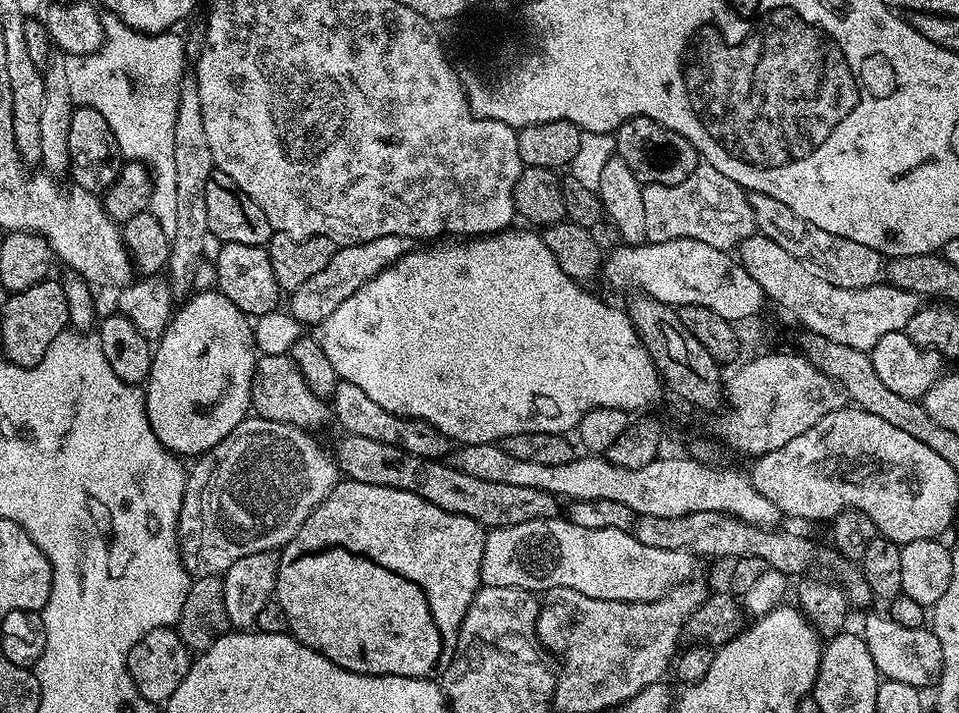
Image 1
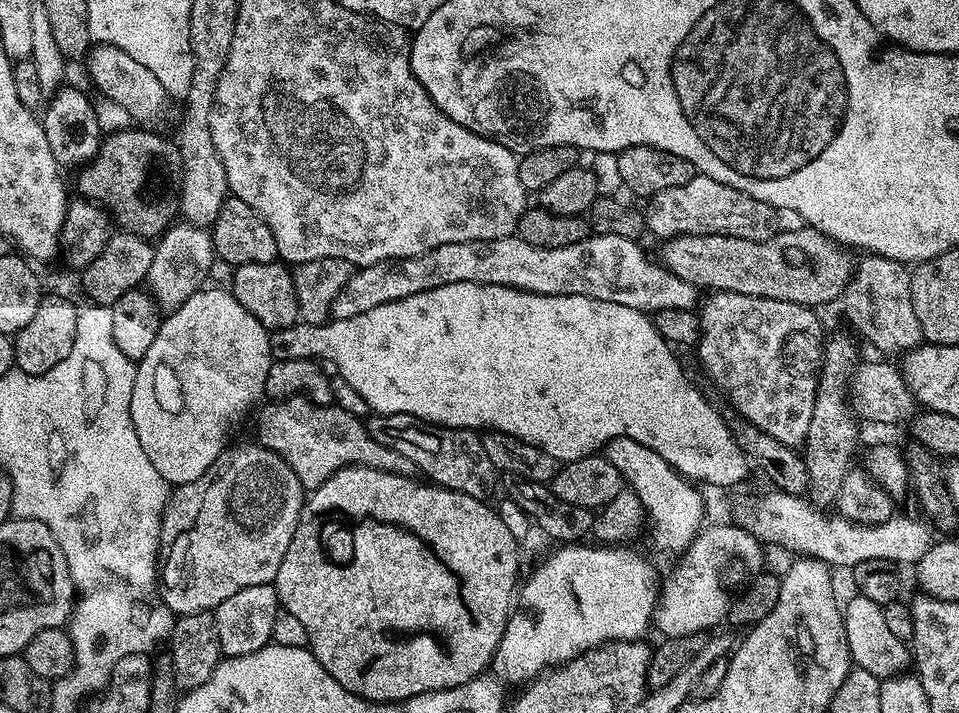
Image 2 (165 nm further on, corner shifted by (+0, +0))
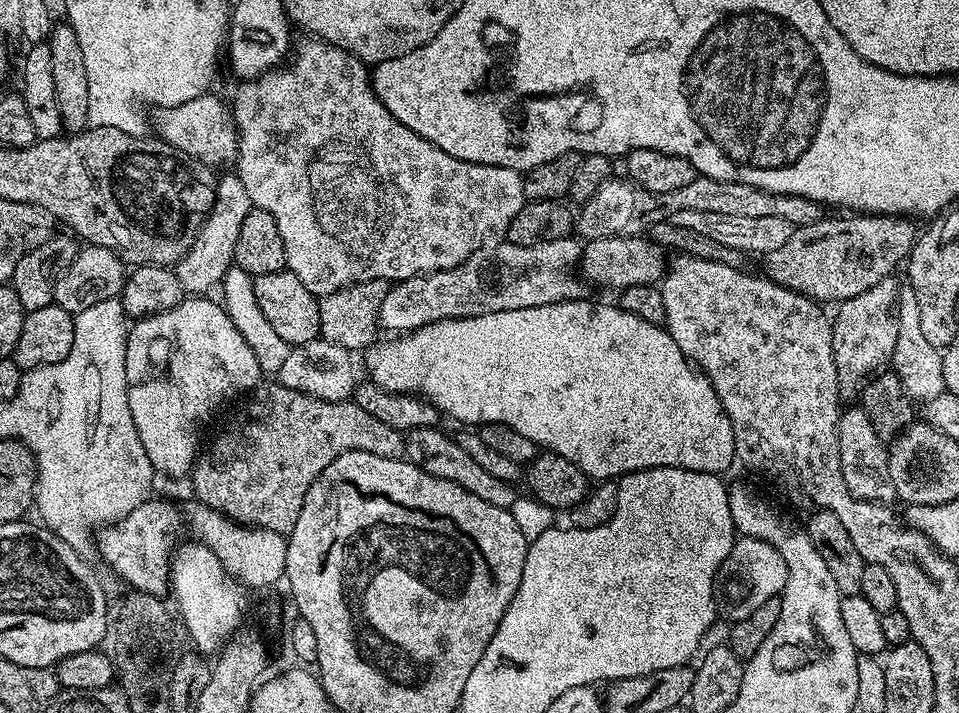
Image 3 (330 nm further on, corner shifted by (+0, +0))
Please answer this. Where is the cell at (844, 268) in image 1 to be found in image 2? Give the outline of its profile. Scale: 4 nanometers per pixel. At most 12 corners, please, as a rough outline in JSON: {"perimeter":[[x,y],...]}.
{"perimeter":[[868,254],[842,297],[888,358],[920,347],[911,271]]}

